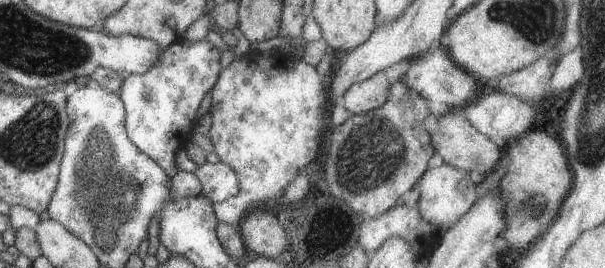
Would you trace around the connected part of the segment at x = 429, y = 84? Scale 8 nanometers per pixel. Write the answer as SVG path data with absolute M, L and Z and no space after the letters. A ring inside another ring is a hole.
M434 45L429 50L411 59L409 69L402 78L409 89L413 89L426 99L438 103L445 103L450 109L462 108L477 98L475 77L458 66L449 55L442 54L443 48Z

